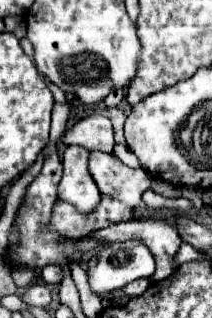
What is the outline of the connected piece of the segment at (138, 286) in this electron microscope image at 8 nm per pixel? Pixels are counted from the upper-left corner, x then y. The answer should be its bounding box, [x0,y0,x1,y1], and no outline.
[119,279,151,297]

